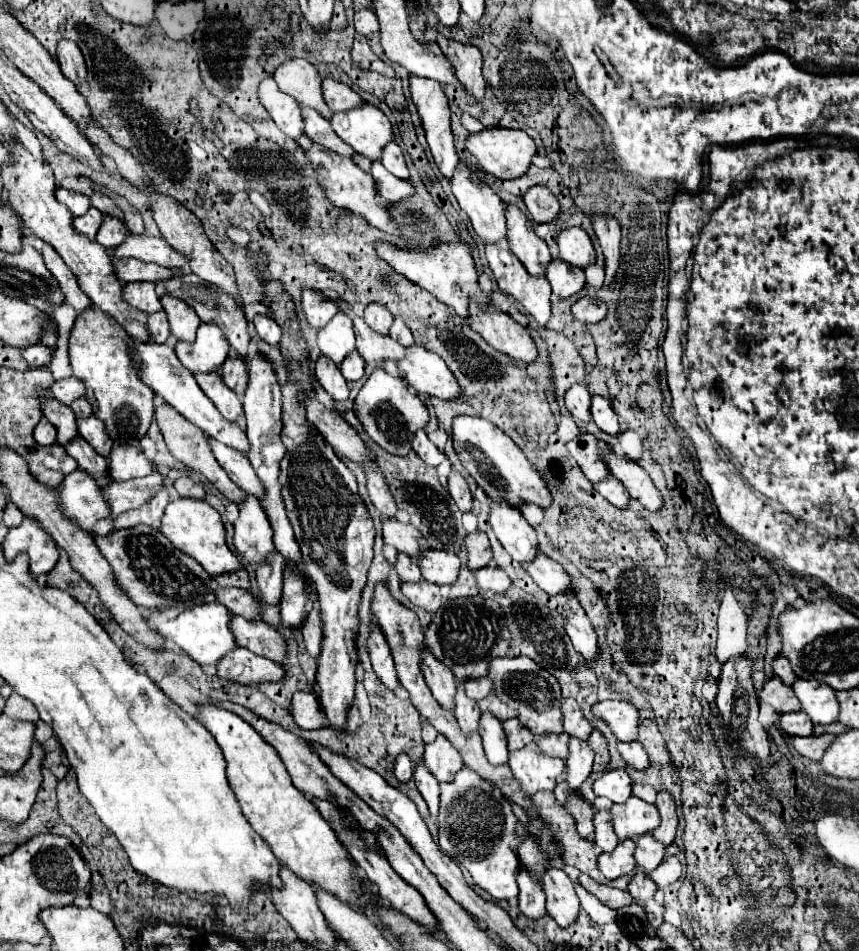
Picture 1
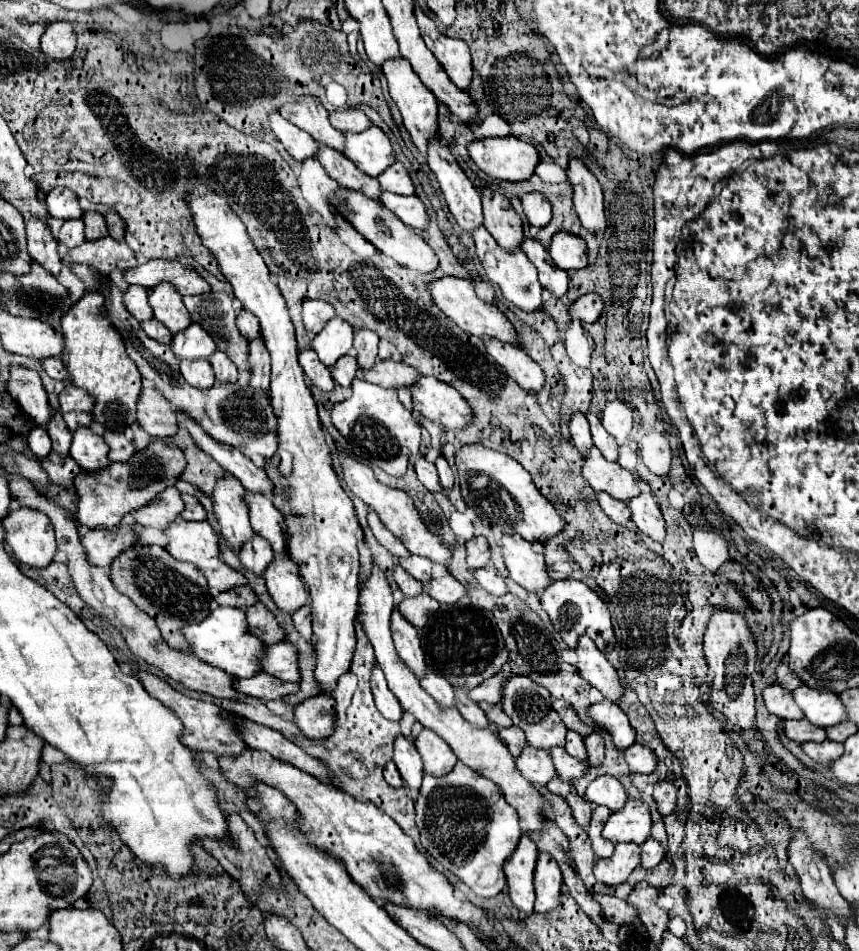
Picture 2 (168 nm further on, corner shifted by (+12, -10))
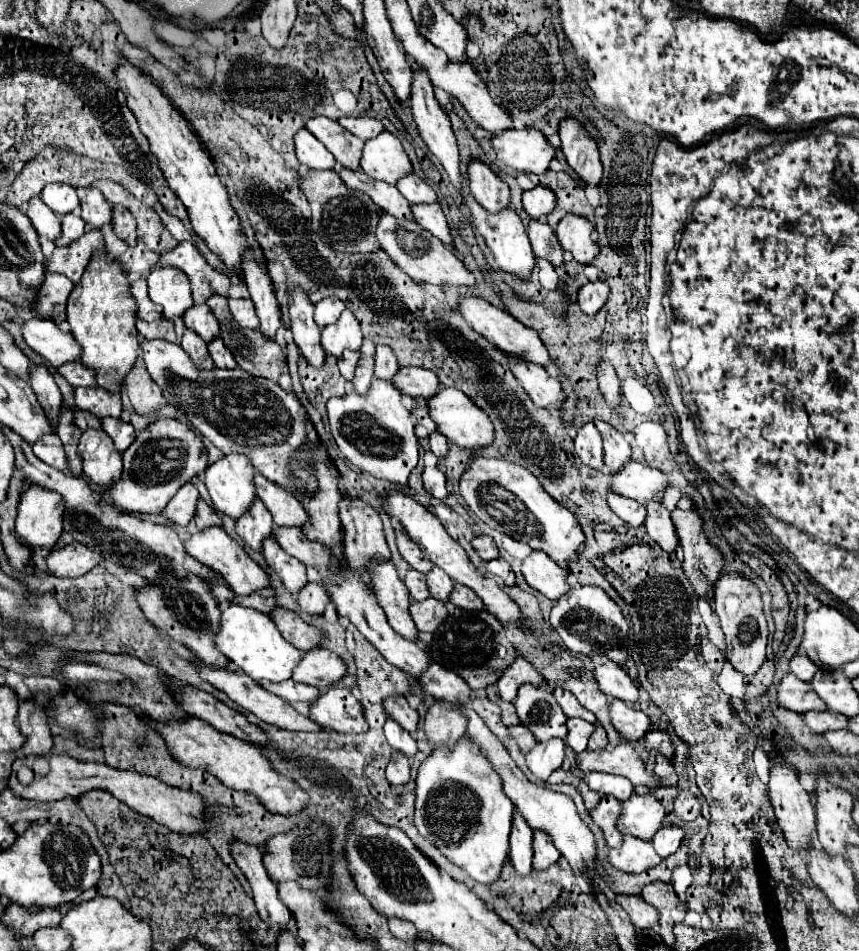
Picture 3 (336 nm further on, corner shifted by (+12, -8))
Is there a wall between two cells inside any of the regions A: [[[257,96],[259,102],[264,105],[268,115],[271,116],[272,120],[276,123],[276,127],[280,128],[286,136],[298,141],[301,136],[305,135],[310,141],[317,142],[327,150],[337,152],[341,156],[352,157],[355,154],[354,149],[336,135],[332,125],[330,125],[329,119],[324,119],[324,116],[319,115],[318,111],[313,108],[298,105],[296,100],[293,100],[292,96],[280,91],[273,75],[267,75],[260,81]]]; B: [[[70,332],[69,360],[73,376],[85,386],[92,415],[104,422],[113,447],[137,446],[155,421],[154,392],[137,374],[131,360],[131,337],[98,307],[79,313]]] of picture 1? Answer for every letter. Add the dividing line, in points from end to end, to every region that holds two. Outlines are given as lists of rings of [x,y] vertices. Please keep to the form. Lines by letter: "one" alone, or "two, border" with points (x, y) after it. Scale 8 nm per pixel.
A: two, border (300, 105), (300, 117), (305, 134)
B: one

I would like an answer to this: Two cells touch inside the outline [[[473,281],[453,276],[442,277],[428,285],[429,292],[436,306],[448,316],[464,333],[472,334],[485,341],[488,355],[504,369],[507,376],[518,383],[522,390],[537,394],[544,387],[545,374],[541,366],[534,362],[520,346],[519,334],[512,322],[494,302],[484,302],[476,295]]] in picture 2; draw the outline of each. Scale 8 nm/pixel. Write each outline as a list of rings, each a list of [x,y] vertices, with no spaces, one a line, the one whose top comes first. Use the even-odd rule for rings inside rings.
[[[453,276],[442,277],[428,285],[429,292],[436,306],[448,316],[464,333],[472,334],[477,338],[496,339],[507,344],[519,345],[519,334],[512,322],[494,302],[484,302],[476,295],[473,281],[456,278]]]
[[[485,339],[488,355],[504,369],[507,376],[518,383],[522,390],[537,394],[544,387],[545,374],[519,345],[507,344],[496,339]]]

